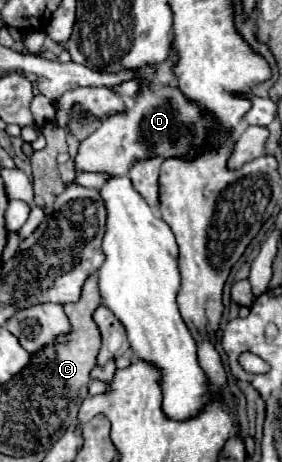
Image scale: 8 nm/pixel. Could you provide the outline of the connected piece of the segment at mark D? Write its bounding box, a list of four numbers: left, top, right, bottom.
[75,82,233,176]

